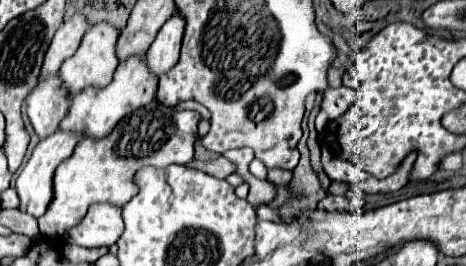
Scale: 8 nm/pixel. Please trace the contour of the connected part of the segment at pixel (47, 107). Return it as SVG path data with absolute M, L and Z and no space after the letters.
M59 77L39 83L25 101L29 121L39 139L45 139L59 129L59 119L63 119L69 107L69 99L63 99L63 95L55 91L55 83L59 83Z

